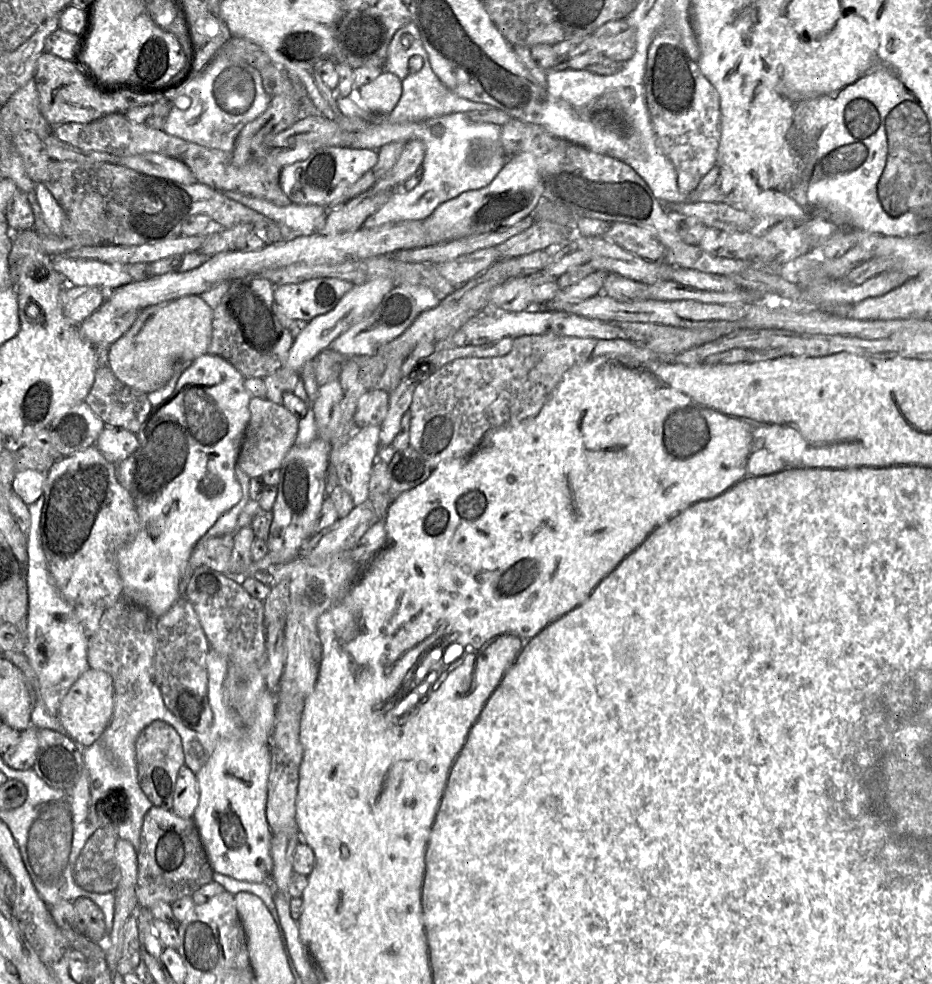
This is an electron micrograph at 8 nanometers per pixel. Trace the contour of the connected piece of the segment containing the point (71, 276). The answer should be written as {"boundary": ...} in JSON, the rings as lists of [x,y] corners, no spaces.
{"boundary":[[[64,254],[51,256],[54,268],[72,286],[96,286],[106,293],[133,281],[125,265],[91,259],[72,259]]]}

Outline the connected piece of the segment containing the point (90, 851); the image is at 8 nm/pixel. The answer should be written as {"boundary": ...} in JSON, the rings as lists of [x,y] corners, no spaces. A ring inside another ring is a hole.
{"boundary":[[[108,825],[97,829],[87,840],[73,870],[76,884],[95,893],[113,893],[120,881],[115,850],[118,835]]]}

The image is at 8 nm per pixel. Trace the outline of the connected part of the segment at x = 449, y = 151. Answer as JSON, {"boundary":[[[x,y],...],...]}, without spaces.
{"boundary":[[[459,112],[459,113],[452,113],[452,114],[446,114],[438,117],[428,118],[425,120],[422,120],[420,122],[407,122],[407,123],[393,123],[391,122],[388,117],[386,117],[384,120],[381,120],[375,124],[371,124],[370,127],[365,127],[363,130],[359,131],[351,131],[348,135],[348,146],[339,146],[339,147],[350,147],[354,149],[373,149],[378,150],[382,146],[393,143],[393,142],[402,142],[407,143],[412,140],[420,140],[424,146],[425,146],[425,157],[424,161],[422,163],[422,169],[423,169],[423,176],[420,183],[411,191],[402,191],[401,188],[397,189],[395,192],[391,194],[389,199],[378,209],[374,214],[372,214],[370,217],[366,219],[364,222],[363,227],[365,228],[375,228],[380,227],[388,223],[395,223],[395,222],[401,222],[401,221],[410,221],[410,220],[425,220],[427,217],[429,217],[440,205],[443,203],[450,201],[459,195],[461,195],[464,192],[470,191],[470,190],[478,190],[481,188],[484,188],[488,186],[500,173],[502,168],[507,164],[509,159],[511,158],[508,156],[502,146],[501,143],[501,132],[502,132],[502,126],[496,125],[496,124],[489,124],[489,123],[473,123],[467,118],[467,113]]]}

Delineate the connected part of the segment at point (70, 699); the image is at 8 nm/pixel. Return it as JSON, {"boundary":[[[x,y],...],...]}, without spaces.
{"boundary":[[[88,668],[70,687],[60,704],[57,717],[66,733],[83,748],[91,746],[110,724],[114,712],[114,685],[111,676]]]}

